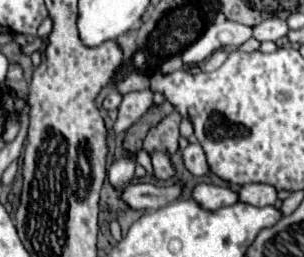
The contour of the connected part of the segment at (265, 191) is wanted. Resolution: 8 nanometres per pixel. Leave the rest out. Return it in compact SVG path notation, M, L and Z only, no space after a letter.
M245 184L239 190L239 200L253 204L253 206L265 206L275 204L277 200L277 188L271 184Z

